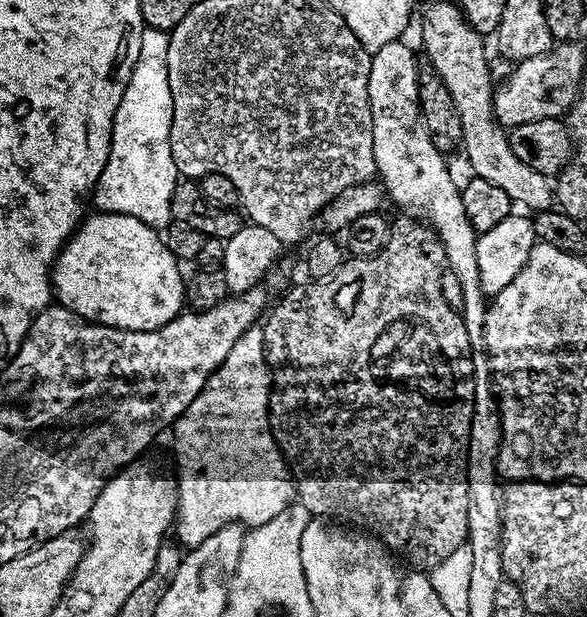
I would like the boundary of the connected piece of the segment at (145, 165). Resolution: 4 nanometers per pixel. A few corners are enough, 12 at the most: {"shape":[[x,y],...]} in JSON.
{"shape":[[145,27],[90,197],[173,223],[167,32]]}

